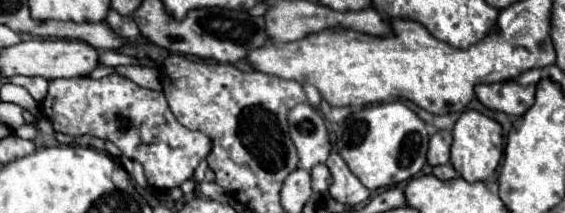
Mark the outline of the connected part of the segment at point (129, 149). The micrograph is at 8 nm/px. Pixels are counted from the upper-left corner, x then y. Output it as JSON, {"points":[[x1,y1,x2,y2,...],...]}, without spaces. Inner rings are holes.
{"points":[[117,72,99,80,87,76,51,80,41,112,57,132,69,136,91,134,111,140,127,158,143,166,147,182,159,190,181,186,193,178,199,162,211,152,211,140,203,132,187,130,175,120,163,92,141,88]]}

